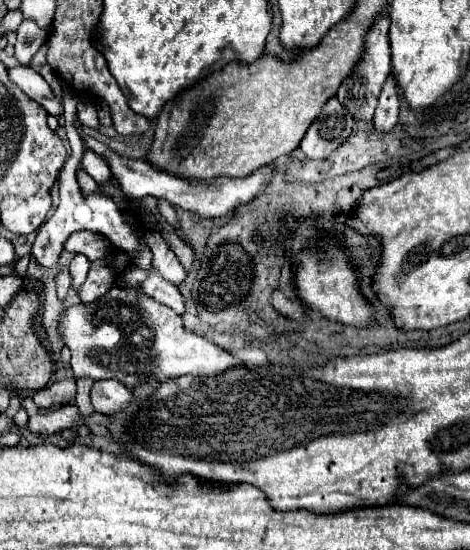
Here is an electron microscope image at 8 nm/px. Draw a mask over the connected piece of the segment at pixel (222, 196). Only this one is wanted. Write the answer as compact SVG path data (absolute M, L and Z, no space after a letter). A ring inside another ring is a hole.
M85 138L85 140L87 140L87 148L93 150L99 158L103 158L107 162L107 166L111 168L111 174L121 184L121 190L129 192L131 198L141 198L141 196L153 194L157 198L165 198L171 206L181 206L185 210L199 212L201 216L207 216L207 218L227 214L227 212L235 210L239 204L245 204L247 200L253 200L263 190L263 180L271 178L271 174L273 174L273 168L265 166L265 168L259 168L257 174L247 176L247 178L233 178L233 180L231 178L217 178L211 184L191 182L191 180L181 180L177 176L171 176L167 172L159 172L159 170L151 168L151 164L145 162L145 160L135 160L135 158L121 156L121 154L117 154L115 150L111 150L109 146L105 146L103 142L99 142L95 138Z

